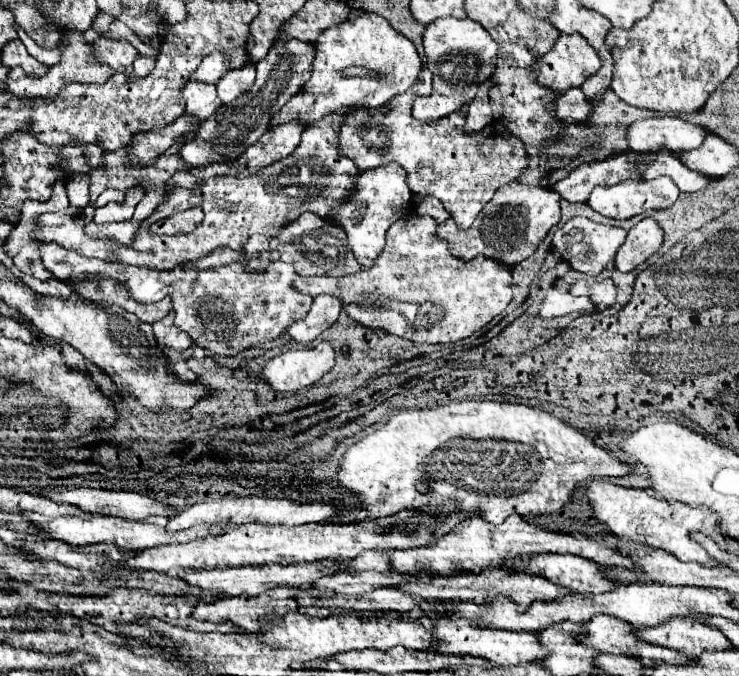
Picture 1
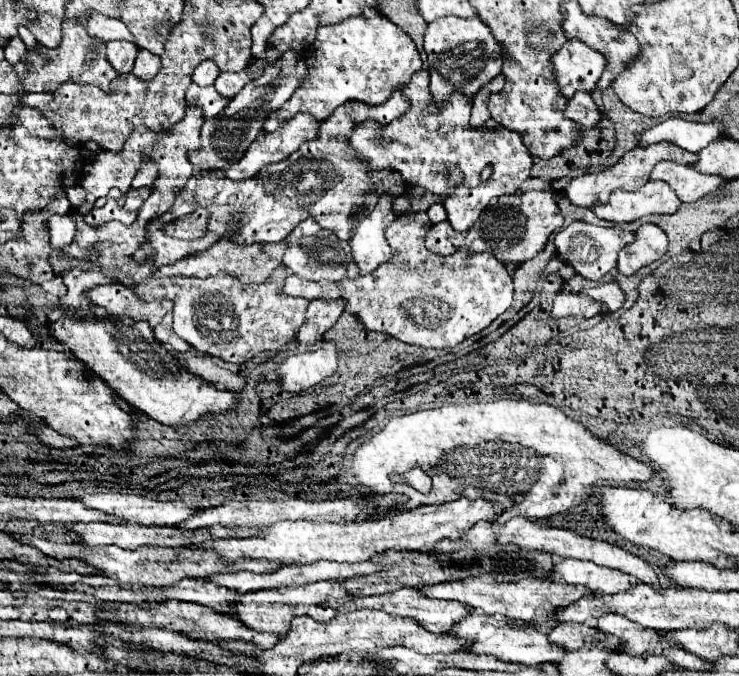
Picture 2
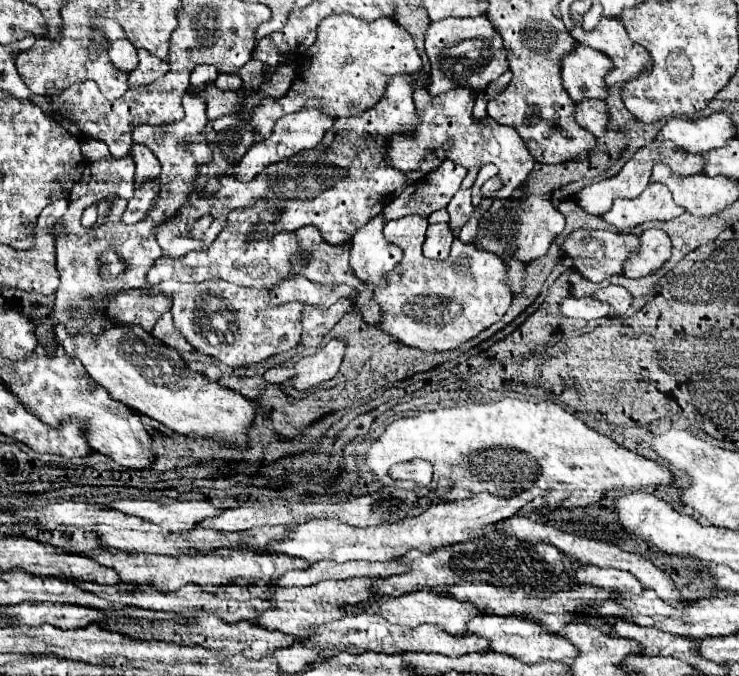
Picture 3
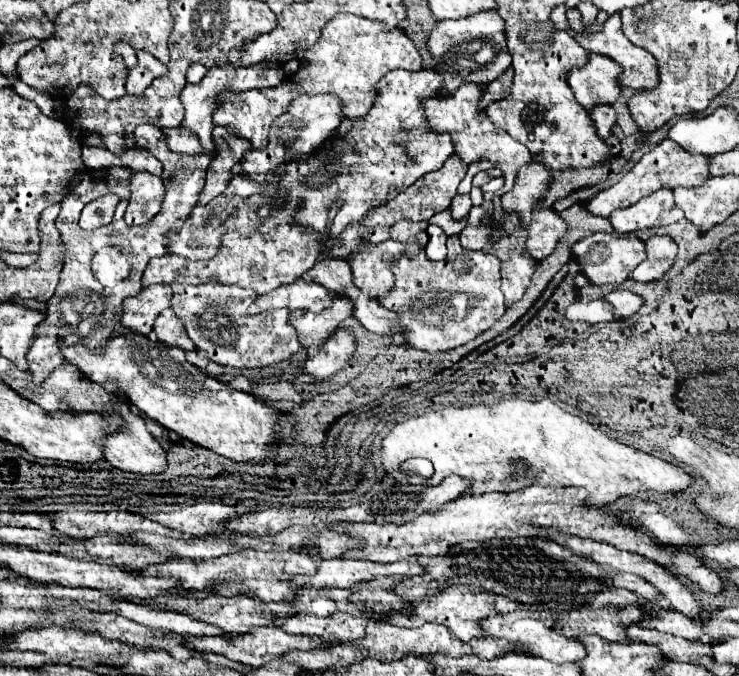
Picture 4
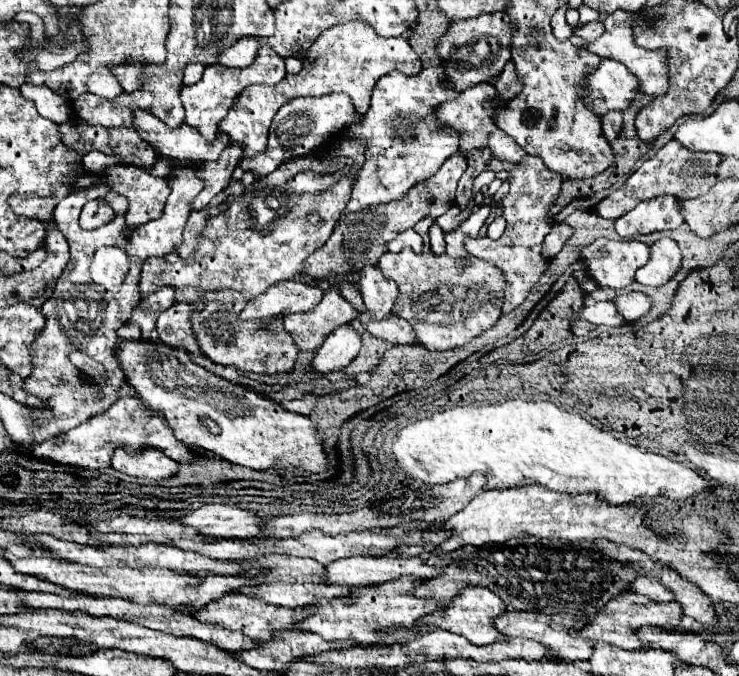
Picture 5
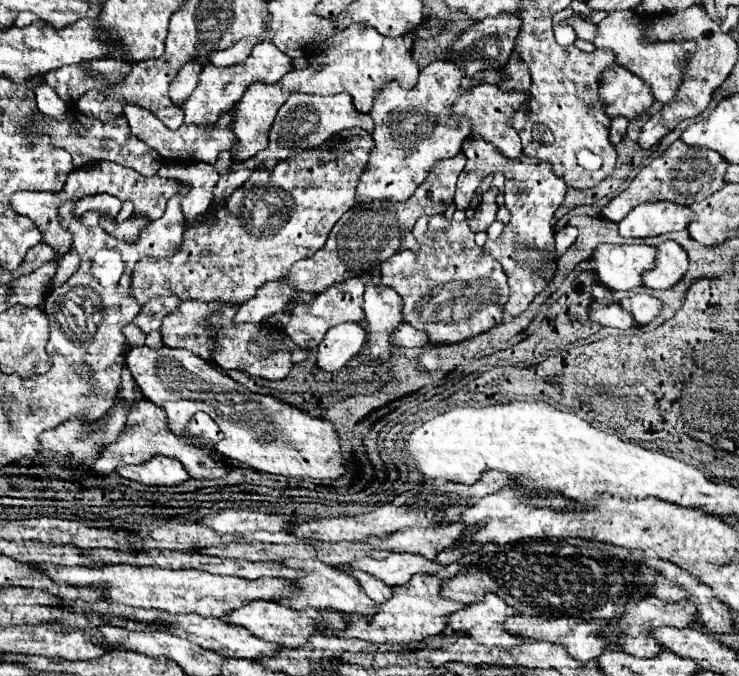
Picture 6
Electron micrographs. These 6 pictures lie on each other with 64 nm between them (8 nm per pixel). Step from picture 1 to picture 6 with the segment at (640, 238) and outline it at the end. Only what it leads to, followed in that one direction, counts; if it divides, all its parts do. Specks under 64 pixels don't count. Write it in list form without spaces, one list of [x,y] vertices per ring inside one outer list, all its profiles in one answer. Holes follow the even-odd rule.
[[[666,240],[656,246],[656,262],[652,270],[642,274],[642,282],[648,288],[670,288],[674,286],[688,270],[688,256],[684,248],[674,242]]]

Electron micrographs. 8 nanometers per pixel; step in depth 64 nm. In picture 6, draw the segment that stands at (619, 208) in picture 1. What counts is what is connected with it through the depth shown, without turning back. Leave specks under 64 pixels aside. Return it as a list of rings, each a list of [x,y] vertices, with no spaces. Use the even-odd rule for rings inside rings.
[[[668,200],[644,202],[618,222],[618,230],[624,238],[646,238],[684,230],[688,220],[692,220],[692,212],[686,206]]]

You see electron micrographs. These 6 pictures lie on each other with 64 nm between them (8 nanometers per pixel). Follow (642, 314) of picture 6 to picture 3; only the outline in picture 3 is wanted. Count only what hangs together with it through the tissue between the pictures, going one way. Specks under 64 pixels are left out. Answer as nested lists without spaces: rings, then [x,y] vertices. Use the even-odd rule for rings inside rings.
[[[614,284],[596,290],[594,298],[602,300],[602,302],[608,302],[610,308],[612,308],[612,314],[616,314],[616,316],[624,314],[628,310],[628,306],[632,304],[632,296],[622,286],[614,286]]]

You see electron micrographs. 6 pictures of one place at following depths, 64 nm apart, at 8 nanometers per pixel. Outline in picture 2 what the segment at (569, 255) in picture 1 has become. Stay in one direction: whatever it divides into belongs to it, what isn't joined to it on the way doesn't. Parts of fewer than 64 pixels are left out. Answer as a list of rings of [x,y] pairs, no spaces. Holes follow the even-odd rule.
[[[572,222],[570,226],[562,228],[560,232],[556,232],[554,244],[558,254],[562,256],[564,262],[568,262],[578,274],[582,274],[588,280],[600,280],[604,274],[612,272],[616,268],[616,260],[618,260],[618,252],[630,244],[634,240],[632,232],[624,232],[620,228],[602,228],[602,226],[594,226],[588,222]]]

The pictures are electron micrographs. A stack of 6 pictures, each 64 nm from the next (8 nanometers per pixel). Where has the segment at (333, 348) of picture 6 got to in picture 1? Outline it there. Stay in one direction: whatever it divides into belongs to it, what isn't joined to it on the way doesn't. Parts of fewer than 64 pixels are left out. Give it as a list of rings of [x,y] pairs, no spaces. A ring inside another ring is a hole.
[[[320,342],[314,348],[288,350],[266,360],[258,372],[258,378],[280,392],[302,390],[318,382],[332,366],[334,350],[328,342]]]

